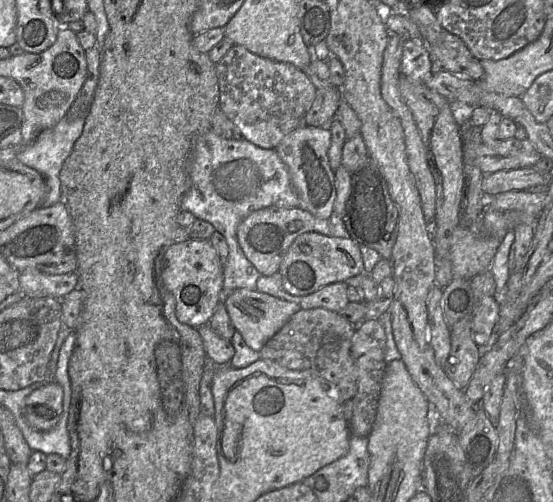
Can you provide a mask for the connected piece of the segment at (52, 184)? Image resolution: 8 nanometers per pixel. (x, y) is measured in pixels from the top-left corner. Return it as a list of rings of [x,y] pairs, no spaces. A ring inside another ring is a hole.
[[[86,115],[74,120],[64,117],[54,127],[42,131],[32,143],[19,150],[18,160],[22,164],[37,170],[46,181],[47,192],[40,207],[49,207],[63,201],[60,171],[83,132],[85,119]]]

